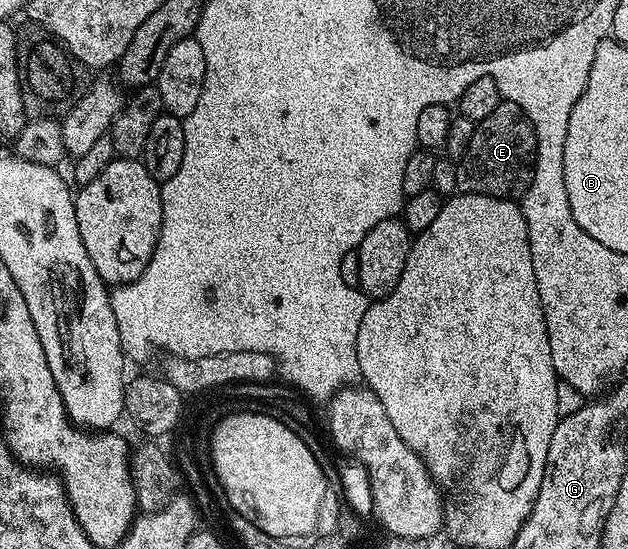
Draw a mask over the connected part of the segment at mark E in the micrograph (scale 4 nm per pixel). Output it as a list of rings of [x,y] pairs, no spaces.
[[[502,102],[498,106],[498,110],[494,110],[494,114],[490,114],[490,118],[482,118],[477,123],[474,130],[474,138],[470,138],[470,146],[464,151],[462,159],[459,161],[456,170],[456,186],[460,192],[473,192],[474,194],[486,194],[494,198],[502,198],[503,200],[516,200],[523,197],[524,191],[532,185],[532,166],[536,162],[536,135],[534,134],[534,126],[526,118],[524,111],[517,104]]]

